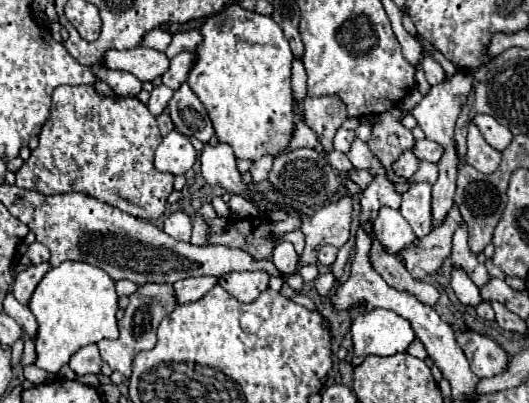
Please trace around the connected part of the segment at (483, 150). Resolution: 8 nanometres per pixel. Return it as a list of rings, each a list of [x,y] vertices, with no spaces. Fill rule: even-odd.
[[[475,123],[469,125],[469,135],[467,135],[467,155],[465,155],[465,163],[475,167],[477,171],[483,173],[493,173],[497,169],[501,161],[499,151],[491,149],[491,145],[487,145],[487,141],[483,139],[481,131],[477,129]]]

